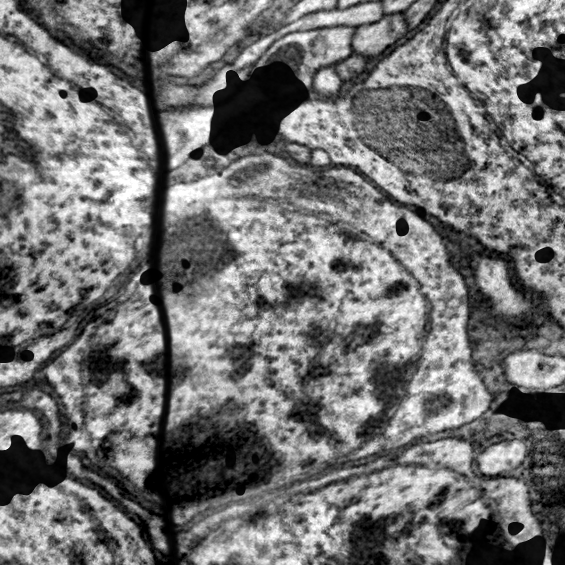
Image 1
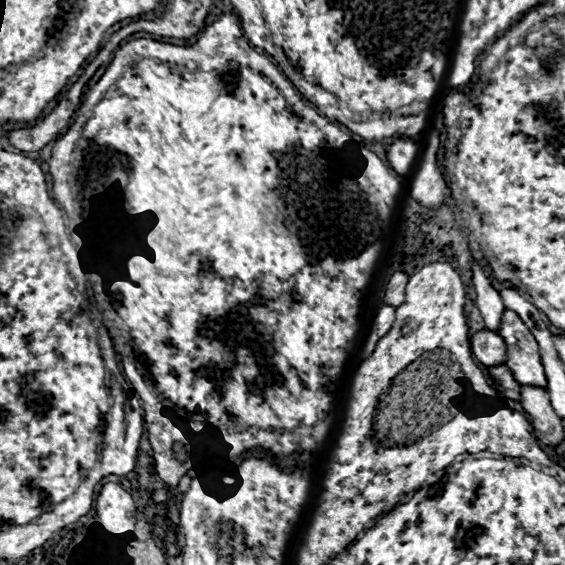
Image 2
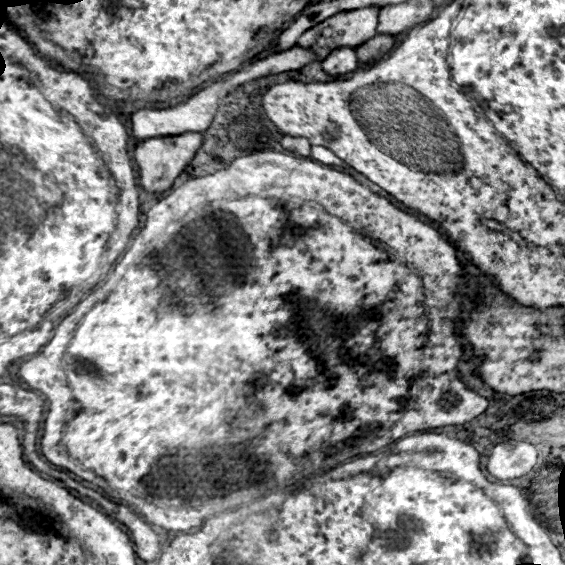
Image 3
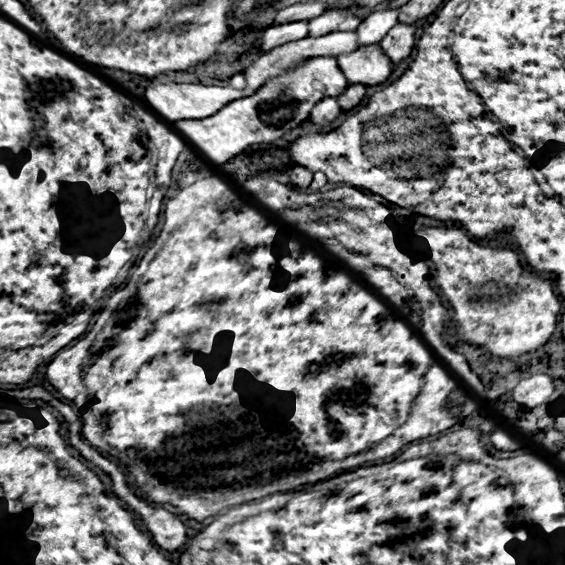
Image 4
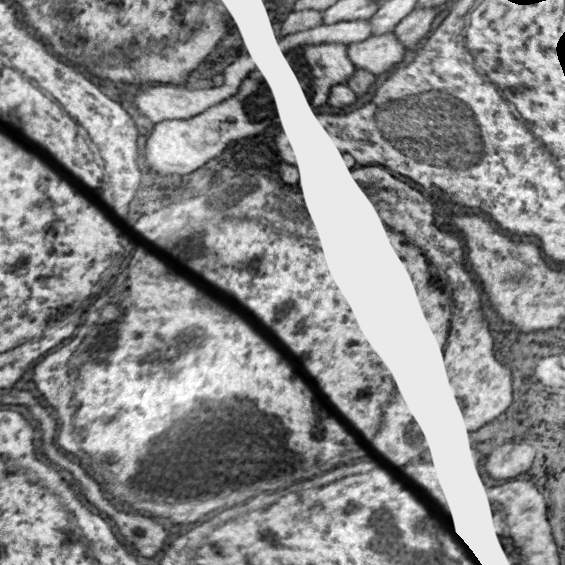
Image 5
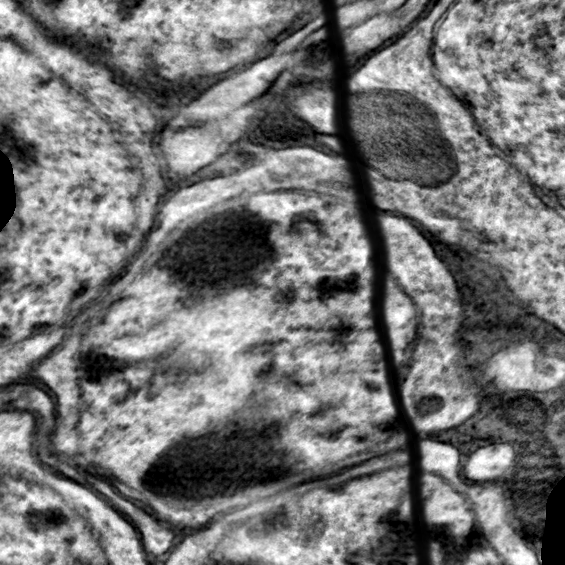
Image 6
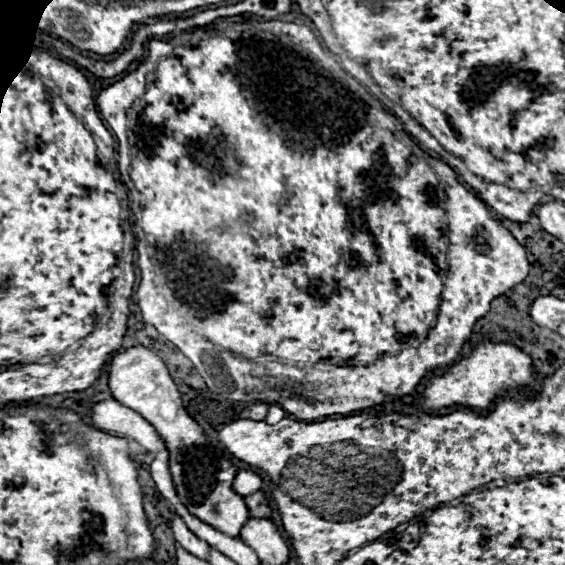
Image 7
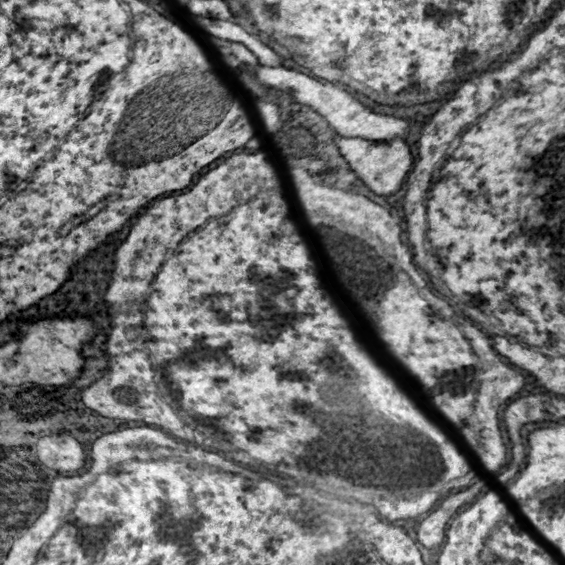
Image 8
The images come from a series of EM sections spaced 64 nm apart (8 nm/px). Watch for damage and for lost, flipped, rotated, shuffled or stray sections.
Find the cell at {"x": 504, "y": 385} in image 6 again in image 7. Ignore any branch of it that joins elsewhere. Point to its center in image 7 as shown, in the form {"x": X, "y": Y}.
{"x": 553, "y": 311}

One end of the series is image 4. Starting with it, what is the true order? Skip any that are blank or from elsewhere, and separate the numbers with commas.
4, 5, 7, 1, 6, 8, 3, 2

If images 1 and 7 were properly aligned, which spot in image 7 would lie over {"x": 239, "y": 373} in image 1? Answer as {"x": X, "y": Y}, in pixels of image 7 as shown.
{"x": 291, "y": 188}

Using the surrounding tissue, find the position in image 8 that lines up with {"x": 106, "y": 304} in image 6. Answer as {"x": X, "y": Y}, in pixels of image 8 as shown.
{"x": 445, "y": 319}

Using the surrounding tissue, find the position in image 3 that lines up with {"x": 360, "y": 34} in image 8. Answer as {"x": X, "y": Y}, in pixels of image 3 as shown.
{"x": 193, "y": 26}

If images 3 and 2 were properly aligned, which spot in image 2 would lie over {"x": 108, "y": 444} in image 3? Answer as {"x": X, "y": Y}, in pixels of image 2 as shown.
{"x": 141, "y": 107}

